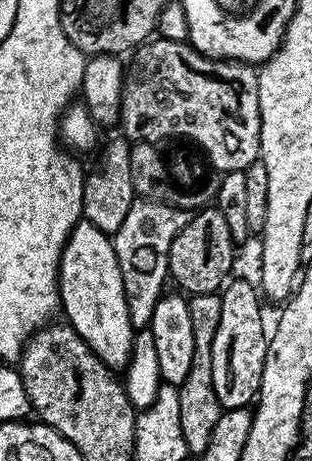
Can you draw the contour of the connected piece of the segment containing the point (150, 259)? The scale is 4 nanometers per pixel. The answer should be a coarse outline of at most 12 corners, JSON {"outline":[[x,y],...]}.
{"outline":[[135,199],[112,240],[128,315],[149,326],[191,210]]}

